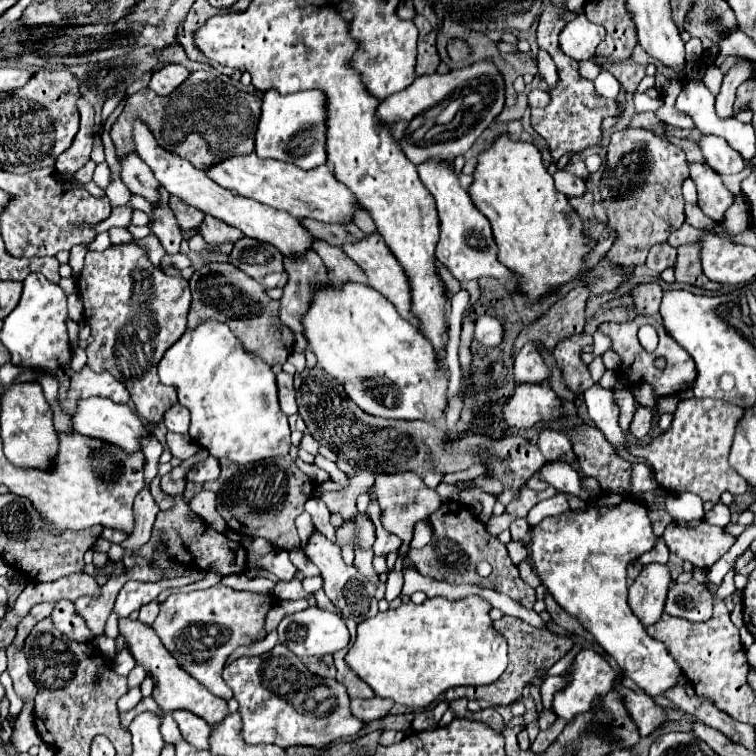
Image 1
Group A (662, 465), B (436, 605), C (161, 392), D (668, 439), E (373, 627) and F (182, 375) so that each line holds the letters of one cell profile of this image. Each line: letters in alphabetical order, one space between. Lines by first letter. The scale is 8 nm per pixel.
A D
B E
C
F

